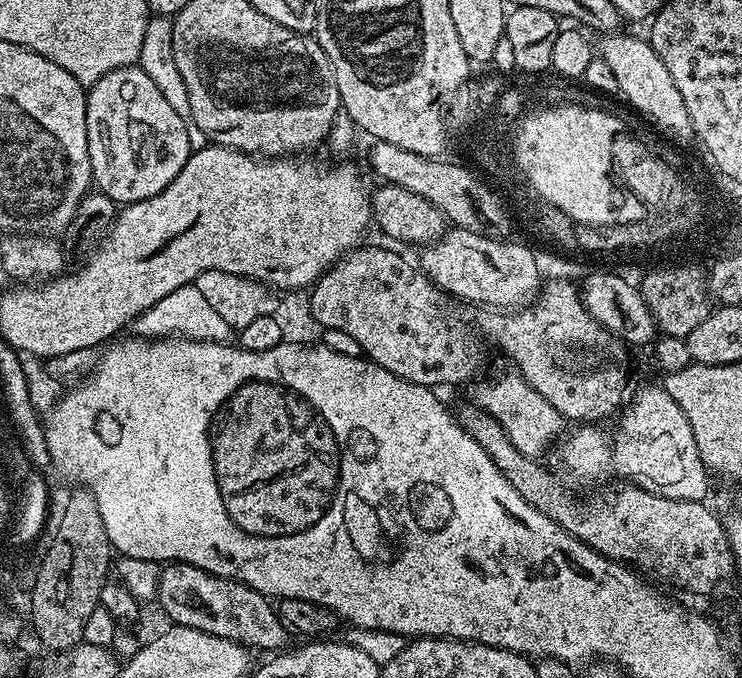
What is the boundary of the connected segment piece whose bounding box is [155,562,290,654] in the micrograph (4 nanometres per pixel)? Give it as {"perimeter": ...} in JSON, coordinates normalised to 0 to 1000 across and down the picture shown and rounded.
{"perimeter":[[[226,829],[214,839],[209,883],[233,922],[256,923],[294,941],[313,944],[336,957],[352,956],[356,965],[372,965],[389,954],[391,932],[384,926],[363,881],[318,855],[301,855],[259,832]]]}

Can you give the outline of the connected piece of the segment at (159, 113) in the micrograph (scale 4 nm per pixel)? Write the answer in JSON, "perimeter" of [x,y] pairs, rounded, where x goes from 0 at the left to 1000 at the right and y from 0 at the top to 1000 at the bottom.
{"perimeter":[[[186,94],[160,99],[124,124],[116,139],[116,201],[128,276],[159,304],[194,296],[239,261],[257,230],[251,183]]]}

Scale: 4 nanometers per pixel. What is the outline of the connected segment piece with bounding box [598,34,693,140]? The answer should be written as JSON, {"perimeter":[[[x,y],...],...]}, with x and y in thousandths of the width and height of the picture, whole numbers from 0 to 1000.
{"perimeter":[[[819,50],[806,65],[807,87],[815,88],[827,103],[827,115],[833,115],[834,140],[842,142],[876,181],[885,196],[896,195],[911,206],[922,206],[934,199],[930,167],[925,164],[925,150],[919,150],[919,139],[914,127],[908,127],[908,115],[903,115],[903,103],[887,86],[872,58],[861,59],[857,53],[836,53]]]}

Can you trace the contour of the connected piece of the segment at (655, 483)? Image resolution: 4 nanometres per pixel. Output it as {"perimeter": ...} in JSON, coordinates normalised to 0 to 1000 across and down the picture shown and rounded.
{"perimeter":[[[884,566],[884,569],[868,569],[865,571],[852,587],[845,591],[842,602],[840,603],[841,614],[837,617],[833,631],[825,643],[825,684],[830,687],[832,693],[840,701],[840,706],[844,706],[848,712],[860,715],[863,721],[871,723],[873,727],[895,735],[903,735],[908,739],[941,739],[946,740],[953,736],[951,729],[954,726],[954,706],[957,699],[945,680],[945,673],[941,670],[939,653],[935,652],[935,640],[930,631],[930,625],[925,621],[925,614],[919,608],[919,602],[908,593],[908,587],[896,578],[894,568]]]}

